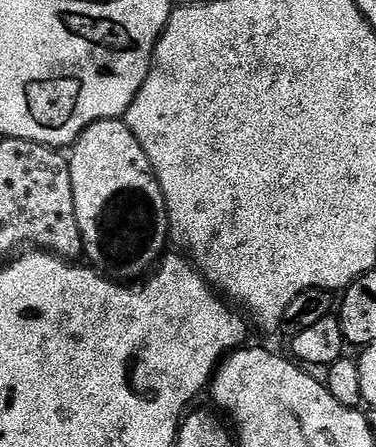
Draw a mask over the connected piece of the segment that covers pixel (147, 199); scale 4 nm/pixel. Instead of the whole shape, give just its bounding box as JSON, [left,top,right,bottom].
[69,120,169,283]

